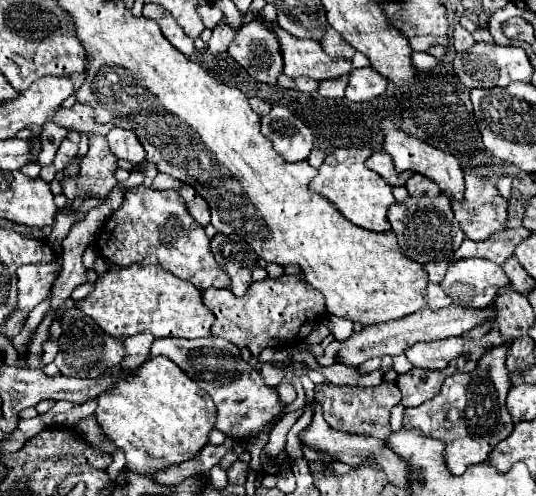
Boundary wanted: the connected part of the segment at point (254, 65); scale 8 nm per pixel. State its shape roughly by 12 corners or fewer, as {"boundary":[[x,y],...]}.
{"boundary":[[244,23],[228,53],[256,81],[282,73],[274,33]]}

